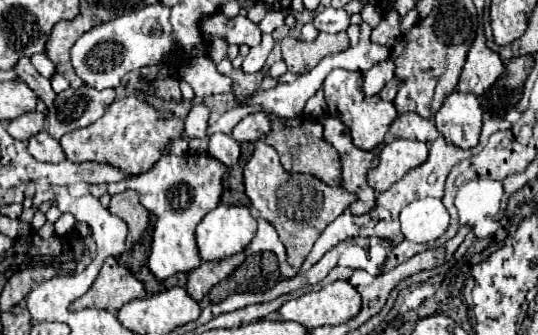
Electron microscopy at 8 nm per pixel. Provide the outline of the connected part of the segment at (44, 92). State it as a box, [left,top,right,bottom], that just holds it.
[16,58,56,108]

